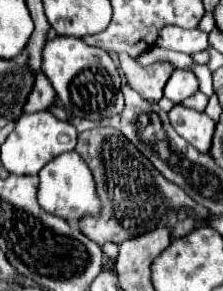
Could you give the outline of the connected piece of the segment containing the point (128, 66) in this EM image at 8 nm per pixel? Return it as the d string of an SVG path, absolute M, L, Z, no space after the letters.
M121 54L121 70L125 72L129 84L145 100L161 100L163 86L167 84L167 80L175 68L169 62L155 62L151 66L139 66L133 62L131 56Z

